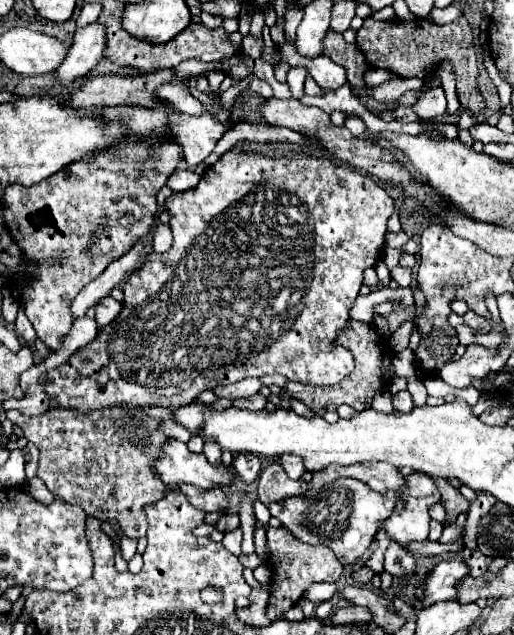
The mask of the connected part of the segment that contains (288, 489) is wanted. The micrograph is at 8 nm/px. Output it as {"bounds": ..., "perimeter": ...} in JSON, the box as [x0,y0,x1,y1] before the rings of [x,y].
{"bounds":[259,464,307,506],"perimeter":[[[279,464],[267,466],[259,476],[259,500],[269,506],[287,496],[301,496],[307,492],[307,484],[303,480],[287,478],[285,470]]]}

